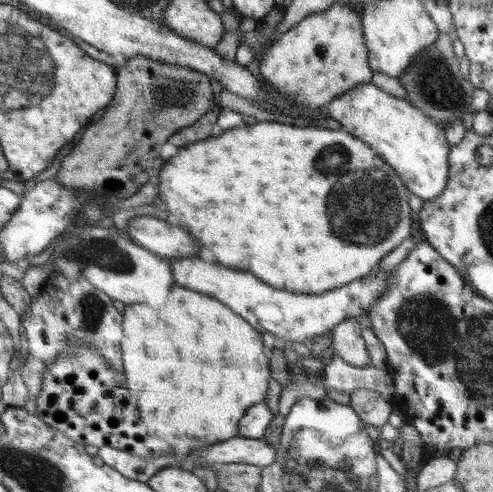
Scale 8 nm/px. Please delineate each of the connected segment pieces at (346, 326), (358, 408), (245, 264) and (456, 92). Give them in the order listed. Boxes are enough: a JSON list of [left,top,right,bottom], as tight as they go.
[[331,318,370,366],[349,389,392,428],[158,120,412,294],[398,32,474,124]]

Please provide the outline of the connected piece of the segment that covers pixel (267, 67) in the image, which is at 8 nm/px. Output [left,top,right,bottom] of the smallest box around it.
[254,1,372,110]

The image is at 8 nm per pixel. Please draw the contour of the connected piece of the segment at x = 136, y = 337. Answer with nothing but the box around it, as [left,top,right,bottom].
[122,284,271,454]

